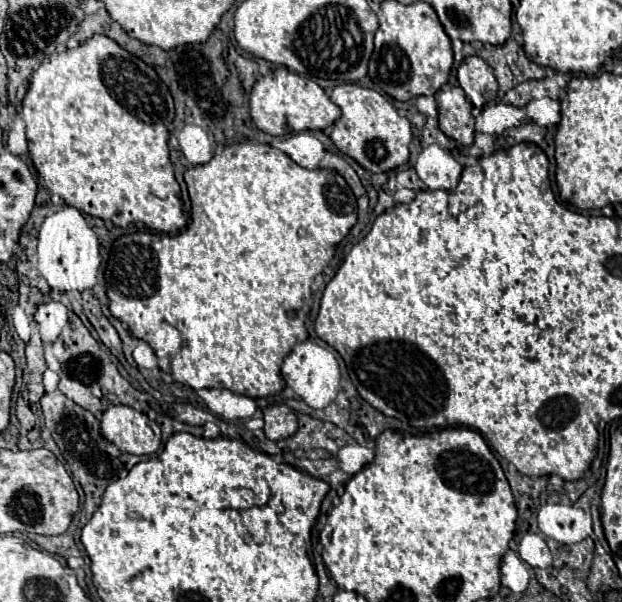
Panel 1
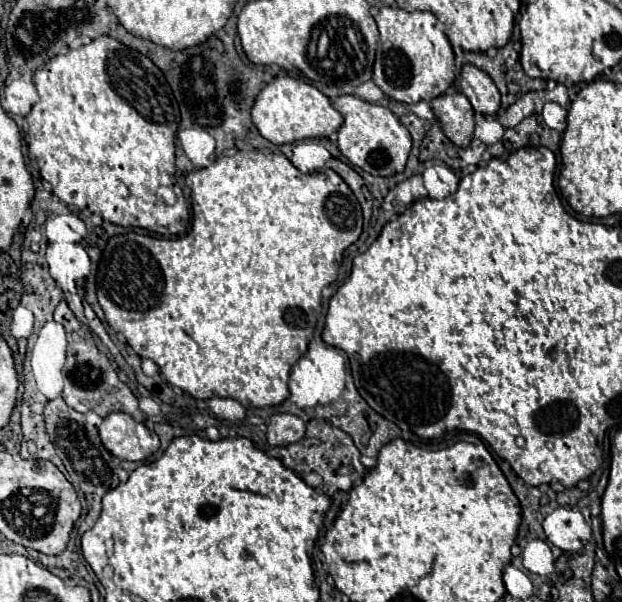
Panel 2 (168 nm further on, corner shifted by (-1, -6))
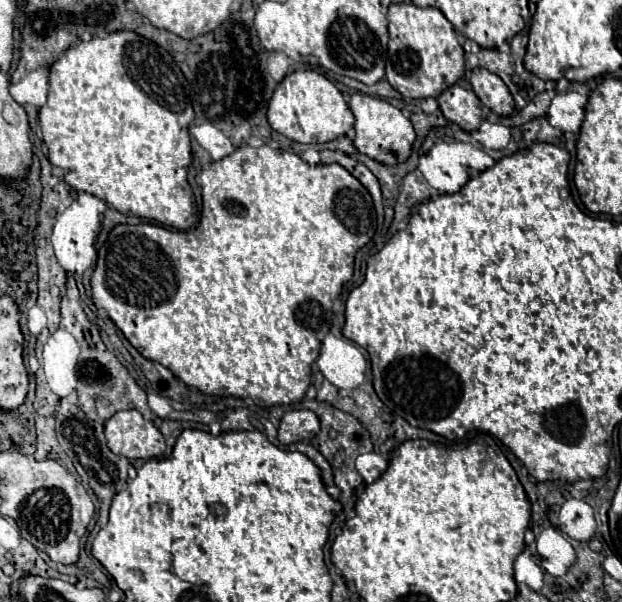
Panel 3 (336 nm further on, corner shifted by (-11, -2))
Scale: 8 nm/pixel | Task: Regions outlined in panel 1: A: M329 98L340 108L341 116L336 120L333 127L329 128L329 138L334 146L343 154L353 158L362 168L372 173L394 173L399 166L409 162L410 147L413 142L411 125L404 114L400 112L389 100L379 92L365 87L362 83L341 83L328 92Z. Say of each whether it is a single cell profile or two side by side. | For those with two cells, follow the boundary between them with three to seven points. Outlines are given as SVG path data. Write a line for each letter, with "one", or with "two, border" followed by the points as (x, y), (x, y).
A: one

